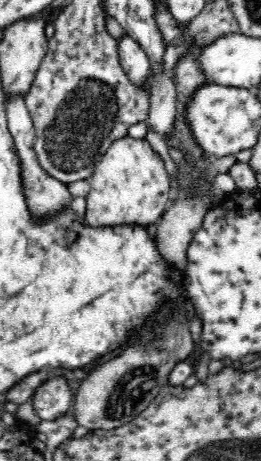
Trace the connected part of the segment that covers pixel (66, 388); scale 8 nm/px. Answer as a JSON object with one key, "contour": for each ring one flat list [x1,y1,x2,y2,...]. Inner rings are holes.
{"contour":[[63,377,49,378,32,395,35,411,45,421,55,421,71,409,73,390]]}

